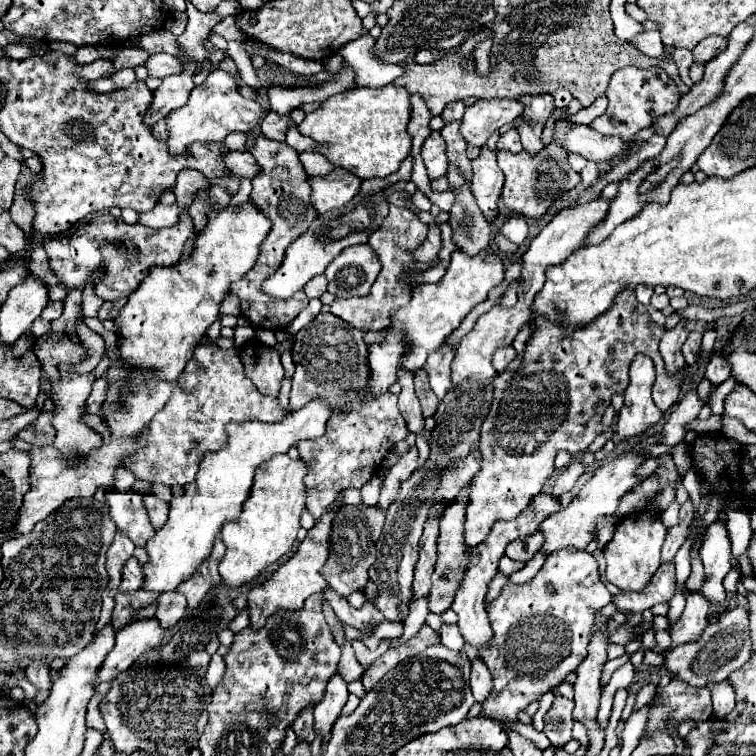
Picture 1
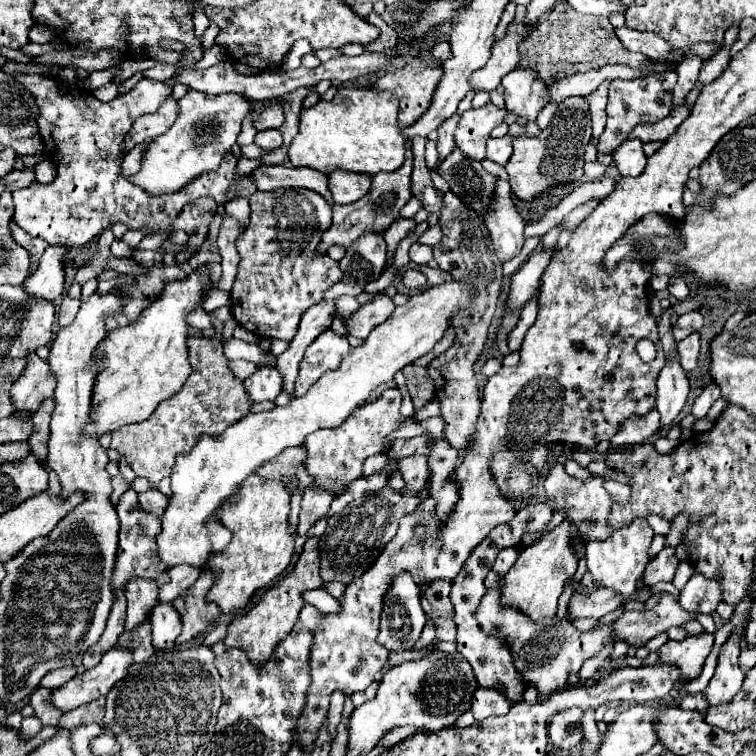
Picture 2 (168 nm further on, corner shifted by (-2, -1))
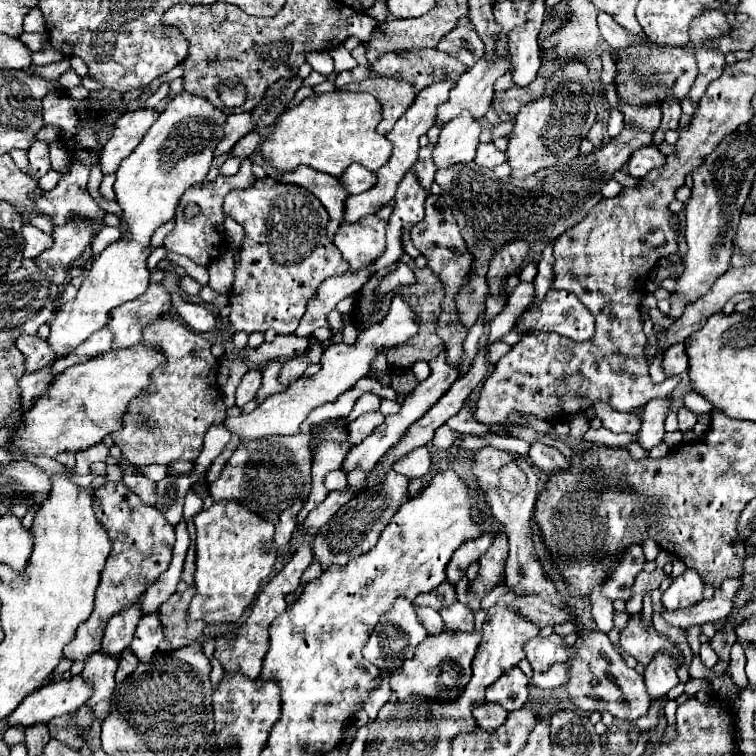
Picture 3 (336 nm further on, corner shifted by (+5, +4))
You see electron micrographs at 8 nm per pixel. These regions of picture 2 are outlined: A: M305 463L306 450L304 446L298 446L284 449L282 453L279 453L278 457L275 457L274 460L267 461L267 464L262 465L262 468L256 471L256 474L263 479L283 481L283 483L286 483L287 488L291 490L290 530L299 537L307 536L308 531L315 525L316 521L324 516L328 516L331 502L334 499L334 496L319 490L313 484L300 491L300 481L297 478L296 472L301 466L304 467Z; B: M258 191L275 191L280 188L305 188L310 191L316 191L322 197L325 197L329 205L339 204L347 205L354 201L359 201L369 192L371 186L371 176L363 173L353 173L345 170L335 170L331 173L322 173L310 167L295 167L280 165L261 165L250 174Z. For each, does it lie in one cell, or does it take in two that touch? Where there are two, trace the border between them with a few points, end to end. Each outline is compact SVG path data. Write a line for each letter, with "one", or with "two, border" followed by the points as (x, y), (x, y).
A: two, border (301, 491), (297, 524), (294, 531)
B: two, border (326, 174), (327, 190), (334, 203)

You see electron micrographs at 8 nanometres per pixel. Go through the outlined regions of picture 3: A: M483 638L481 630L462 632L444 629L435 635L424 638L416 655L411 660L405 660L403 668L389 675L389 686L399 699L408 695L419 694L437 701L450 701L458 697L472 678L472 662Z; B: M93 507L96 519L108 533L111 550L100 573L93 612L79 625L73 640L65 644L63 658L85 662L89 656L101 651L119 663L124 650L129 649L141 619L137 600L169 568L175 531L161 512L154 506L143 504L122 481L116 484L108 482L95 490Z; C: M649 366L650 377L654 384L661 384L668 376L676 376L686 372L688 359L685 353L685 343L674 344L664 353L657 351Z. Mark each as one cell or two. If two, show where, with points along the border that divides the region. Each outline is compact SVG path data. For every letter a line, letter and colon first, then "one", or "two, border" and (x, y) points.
A: one
B: two, border (136, 603), (127, 605), (106, 623), (100, 642), (101, 650)
C: two, border (663, 353), (660, 357), (660, 369), (667, 376)

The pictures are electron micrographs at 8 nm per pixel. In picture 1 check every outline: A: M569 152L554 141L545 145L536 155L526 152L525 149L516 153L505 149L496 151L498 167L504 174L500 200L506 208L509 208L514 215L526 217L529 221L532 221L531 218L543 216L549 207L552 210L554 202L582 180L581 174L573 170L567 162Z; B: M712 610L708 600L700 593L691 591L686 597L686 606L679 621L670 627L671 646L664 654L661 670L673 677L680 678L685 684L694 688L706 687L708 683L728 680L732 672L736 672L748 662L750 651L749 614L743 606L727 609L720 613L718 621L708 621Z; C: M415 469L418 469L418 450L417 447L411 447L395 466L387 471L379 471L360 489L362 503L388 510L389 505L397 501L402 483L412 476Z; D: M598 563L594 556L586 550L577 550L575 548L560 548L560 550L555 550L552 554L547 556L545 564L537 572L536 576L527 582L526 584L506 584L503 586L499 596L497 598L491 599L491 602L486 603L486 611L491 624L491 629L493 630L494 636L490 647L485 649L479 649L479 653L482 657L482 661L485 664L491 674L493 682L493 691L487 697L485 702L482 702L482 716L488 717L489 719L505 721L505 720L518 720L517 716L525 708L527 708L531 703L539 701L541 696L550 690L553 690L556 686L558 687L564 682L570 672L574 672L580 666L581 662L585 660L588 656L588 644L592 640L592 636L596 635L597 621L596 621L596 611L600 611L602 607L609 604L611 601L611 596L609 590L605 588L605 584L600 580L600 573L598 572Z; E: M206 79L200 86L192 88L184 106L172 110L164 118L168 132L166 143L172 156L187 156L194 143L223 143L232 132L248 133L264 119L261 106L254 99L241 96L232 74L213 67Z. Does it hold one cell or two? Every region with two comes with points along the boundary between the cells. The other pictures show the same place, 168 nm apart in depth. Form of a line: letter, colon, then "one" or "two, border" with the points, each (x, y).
A: one
B: two, border (708, 621), (695, 641), (670, 648)
C: two, border (385, 471), (379, 488), (378, 504)
D: one
E: one

